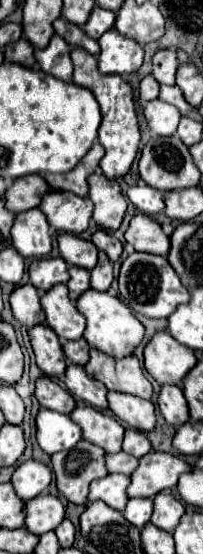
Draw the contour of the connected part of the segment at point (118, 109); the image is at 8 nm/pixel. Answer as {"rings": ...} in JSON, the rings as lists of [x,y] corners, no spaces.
{"rings":[[[73,49],[71,59],[75,65],[73,73],[73,83],[89,89],[95,99],[101,105],[101,125],[99,125],[99,143],[105,149],[105,157],[101,159],[101,169],[107,179],[119,179],[129,173],[131,163],[139,151],[139,125],[137,125],[137,115],[135,115],[135,103],[133,103],[133,91],[131,87],[119,77],[119,75],[103,75],[97,69],[97,59],[89,55],[83,49]]]}

